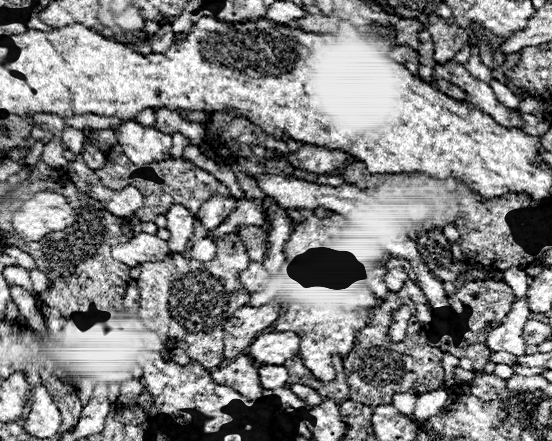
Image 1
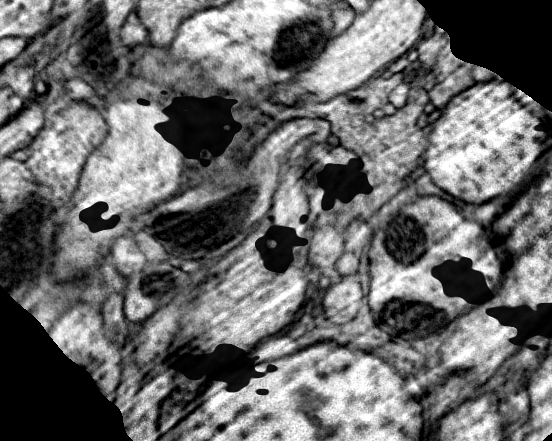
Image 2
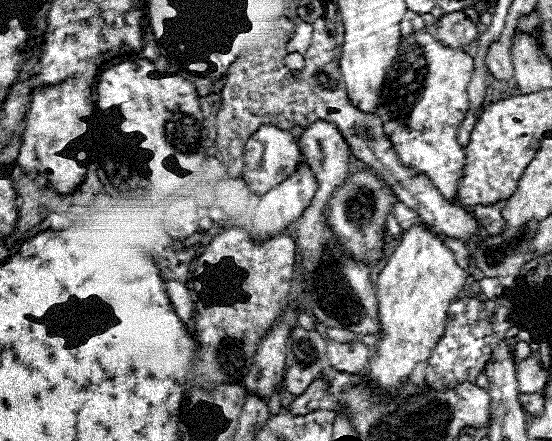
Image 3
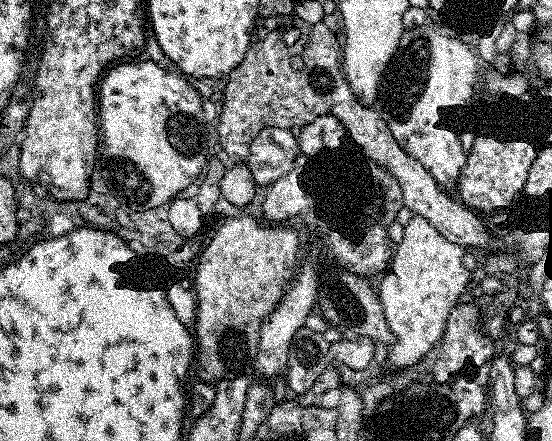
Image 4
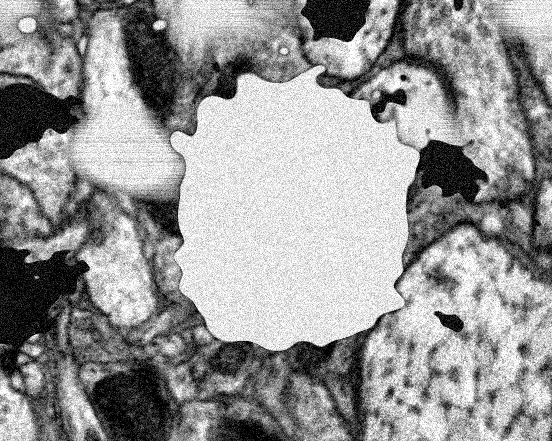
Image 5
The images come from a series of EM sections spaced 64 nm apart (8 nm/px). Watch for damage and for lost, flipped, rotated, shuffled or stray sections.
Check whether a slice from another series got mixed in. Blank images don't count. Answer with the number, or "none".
1

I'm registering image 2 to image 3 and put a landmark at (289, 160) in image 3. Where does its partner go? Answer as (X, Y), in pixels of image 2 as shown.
(317, 164)

